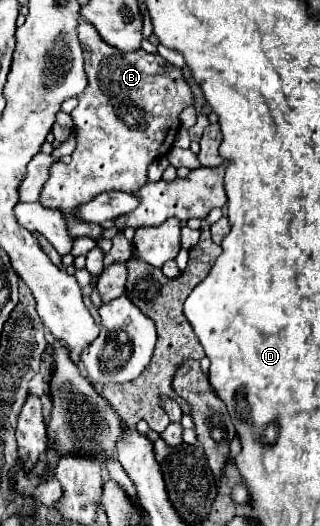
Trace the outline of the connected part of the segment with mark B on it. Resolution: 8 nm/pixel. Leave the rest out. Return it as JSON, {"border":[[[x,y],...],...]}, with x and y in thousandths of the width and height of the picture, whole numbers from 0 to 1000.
{"border":[[[253,38],[241,49],[247,61],[247,80],[259,87],[259,106],[266,106],[266,137],[278,148],[272,167],[241,183],[247,198],[222,213],[228,236],[234,236],[234,266],[241,281],[222,293],[222,308],[197,312],[191,304],[159,312],[159,335],[141,346],[122,384],[153,395],[153,399],[234,399],[253,384],[284,384],[303,369],[347,365],[347,361],[384,361],[384,365],[422,365],[434,354],[459,350],[459,323],[466,316],[509,300],[559,251],[559,217],[597,202],[603,179],[572,152],[572,141],[559,129],[534,125],[516,118],[497,103],[459,103],[453,95],[422,95],[422,99],[378,99],[334,80],[316,76],[316,68],[297,61],[297,53]]]}

